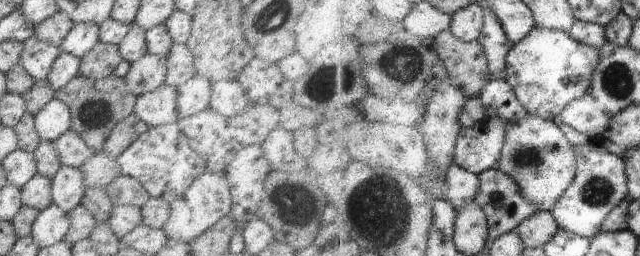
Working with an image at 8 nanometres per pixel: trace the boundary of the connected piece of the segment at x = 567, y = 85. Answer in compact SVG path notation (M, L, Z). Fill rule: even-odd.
M535 27L508 54L507 80L528 112L549 120L559 116L569 104L584 97L592 87L593 73L601 60L599 49L575 40L561 29Z

